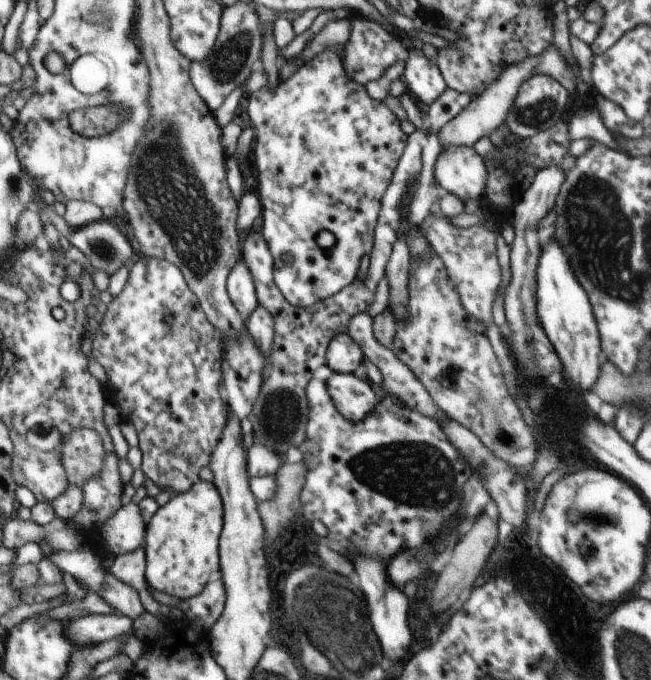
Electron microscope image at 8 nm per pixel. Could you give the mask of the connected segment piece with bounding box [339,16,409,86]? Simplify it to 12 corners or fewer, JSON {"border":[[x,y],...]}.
{"border":[[350,19],[339,58],[363,86],[409,52],[381,25]]}

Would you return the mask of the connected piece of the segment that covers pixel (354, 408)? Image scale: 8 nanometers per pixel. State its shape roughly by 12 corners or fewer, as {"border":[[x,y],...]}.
{"border":[[331,373],[326,381],[343,418],[360,421],[378,404],[368,379]]}

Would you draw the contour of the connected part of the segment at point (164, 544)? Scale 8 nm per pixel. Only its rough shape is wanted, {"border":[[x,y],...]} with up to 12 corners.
{"border":[[214,482],[171,497],[147,523],[146,579],[201,594],[225,526]]}

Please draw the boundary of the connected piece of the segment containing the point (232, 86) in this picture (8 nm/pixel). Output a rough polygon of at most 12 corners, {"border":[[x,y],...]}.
{"border":[[254,3],[222,14],[215,52],[191,65],[212,111],[227,100],[261,50]]}

